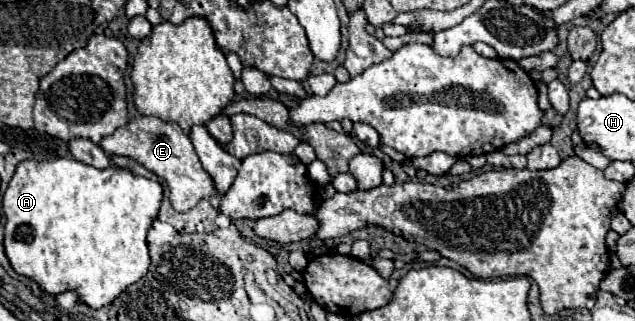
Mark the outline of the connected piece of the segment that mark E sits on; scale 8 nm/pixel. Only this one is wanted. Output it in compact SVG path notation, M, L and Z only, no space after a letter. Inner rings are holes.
M136 116L114 134L100 138L98 146L110 156L128 156L154 172L158 178L166 180L170 188L170 204L176 212L188 212L196 206L196 202L200 202L200 198L216 194L216 190L212 190L212 178L208 178L200 166L190 138L174 122L162 122L154 116Z

